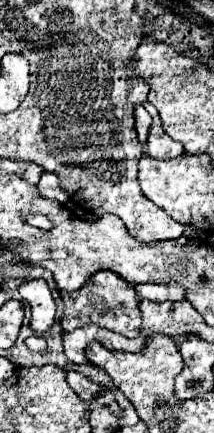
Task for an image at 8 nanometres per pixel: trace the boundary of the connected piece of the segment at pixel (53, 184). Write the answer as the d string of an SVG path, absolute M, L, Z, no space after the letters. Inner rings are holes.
M44 173L38 183L38 189L40 189L40 195L44 195L48 199L56 199L60 203L66 203L70 199L70 195L60 187L58 175L54 175L54 173Z

